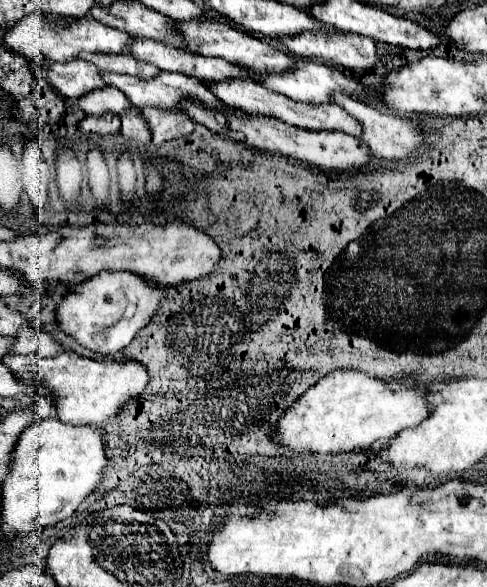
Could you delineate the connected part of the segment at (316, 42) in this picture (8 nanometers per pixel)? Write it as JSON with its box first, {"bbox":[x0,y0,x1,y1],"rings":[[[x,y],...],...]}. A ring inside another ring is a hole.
{"bbox":[281,32,379,70],"rings":[[[307,32],[303,36],[293,36],[293,38],[281,38],[281,42],[289,48],[291,54],[297,56],[305,56],[317,62],[323,62],[327,66],[335,66],[335,68],[343,68],[343,70],[371,70],[379,56],[377,56],[377,48],[375,42],[371,38],[359,36],[359,34],[325,34],[325,32]]]}

